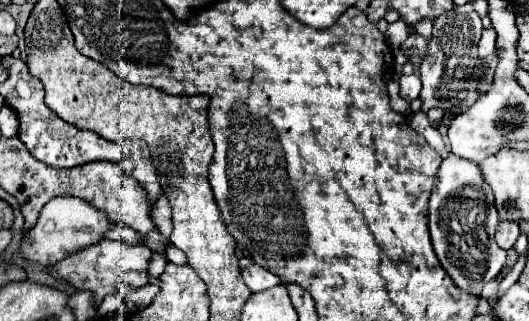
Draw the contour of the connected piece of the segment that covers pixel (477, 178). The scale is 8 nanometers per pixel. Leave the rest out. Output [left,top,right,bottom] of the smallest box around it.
[429,154,507,298]

